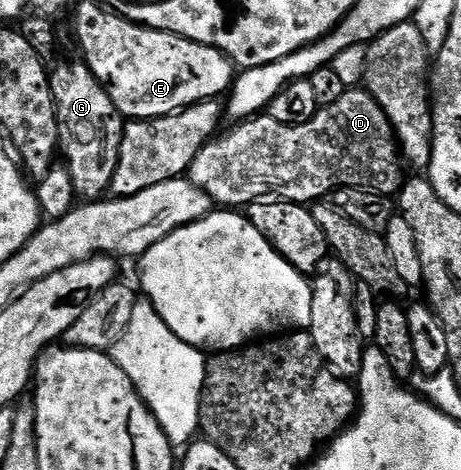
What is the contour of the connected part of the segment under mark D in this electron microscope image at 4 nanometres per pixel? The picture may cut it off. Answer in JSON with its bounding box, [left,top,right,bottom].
[189,89,405,209]

